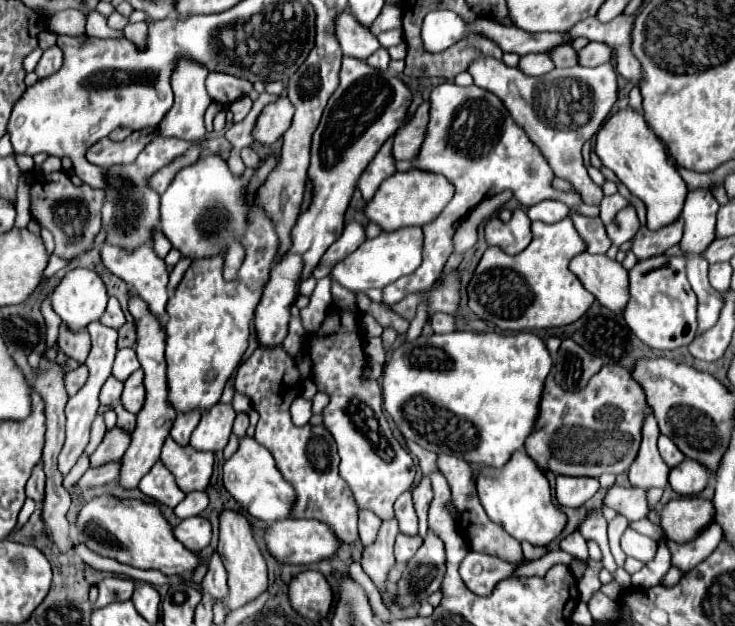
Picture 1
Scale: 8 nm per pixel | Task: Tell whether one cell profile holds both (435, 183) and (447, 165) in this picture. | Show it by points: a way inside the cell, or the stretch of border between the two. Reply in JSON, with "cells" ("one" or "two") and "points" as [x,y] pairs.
{"cells":"two","points":[[414,167],[442,174],[455,187],[455,195],[447,204],[447,207],[433,222],[422,227]]}

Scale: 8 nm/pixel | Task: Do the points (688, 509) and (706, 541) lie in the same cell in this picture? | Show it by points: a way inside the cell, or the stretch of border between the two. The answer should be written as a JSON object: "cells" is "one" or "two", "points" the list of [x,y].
{"cells":"two","points":[[668,541],[678,543],[690,542],[692,539],[695,539],[704,529],[707,529],[707,526],[709,526],[709,524],[712,524],[714,521]]}

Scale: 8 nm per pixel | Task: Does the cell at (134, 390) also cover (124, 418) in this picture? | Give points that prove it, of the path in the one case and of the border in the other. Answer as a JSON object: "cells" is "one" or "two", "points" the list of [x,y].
{"cells":"two","points":[[120,401],[123,403],[123,406],[129,412],[131,412],[132,415],[136,415]]}

